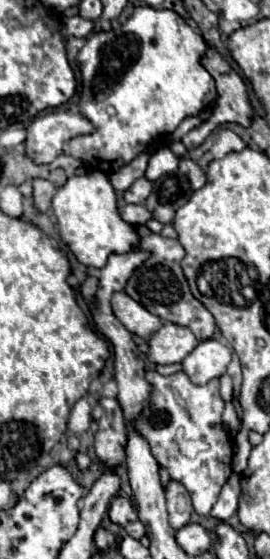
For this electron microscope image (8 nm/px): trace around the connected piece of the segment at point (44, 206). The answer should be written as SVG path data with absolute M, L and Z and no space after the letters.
M43 178L33 180L33 200L35 200L35 206L39 212L51 210L51 200L53 200L55 192L57 192L57 186L53 182L43 180Z

